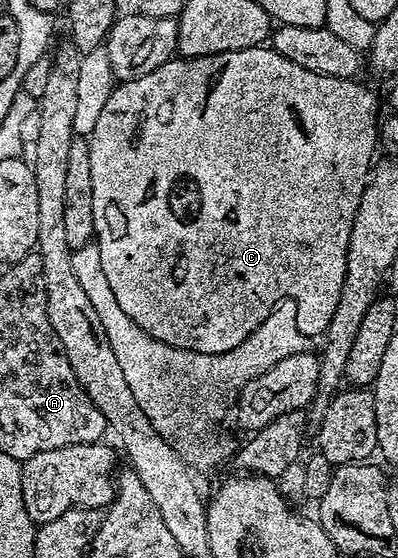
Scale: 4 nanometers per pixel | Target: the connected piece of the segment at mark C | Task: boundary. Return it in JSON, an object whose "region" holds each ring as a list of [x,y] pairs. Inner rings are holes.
{"region":[[[266,44],[199,58],[175,56],[156,68],[156,72],[148,72],[148,76],[118,82],[112,96],[108,96],[108,104],[104,104],[100,111],[96,128],[92,128],[88,141],[92,160],[94,236],[100,248],[104,273],[108,275],[108,285],[112,287],[120,308],[124,308],[124,312],[128,312],[148,336],[192,352],[219,354],[236,348],[236,344],[264,324],[266,317],[274,311],[274,305],[282,298],[295,299],[301,313],[310,317],[318,336],[325,335],[332,312],[336,312],[340,304],[352,224],[372,174],[378,138],[380,142],[378,98],[362,80],[308,72],[308,68],[292,64],[292,60],[280,56],[280,52]]]}

